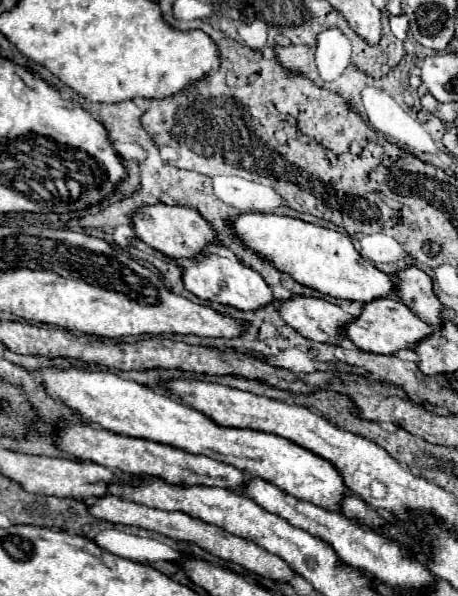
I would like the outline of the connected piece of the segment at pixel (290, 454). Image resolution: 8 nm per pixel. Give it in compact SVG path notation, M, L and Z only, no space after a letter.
M45 369L39 373L39 377L51 397L75 409L89 423L109 429L111 433L125 433L125 437L145 437L147 441L173 445L187 453L197 453L229 463L237 469L243 469L249 477L265 477L265 481L273 481L273 485L285 493L329 511L339 511L339 499L347 493L339 471L329 461L313 455L311 451L271 433L221 427L215 421L209 421L209 417L203 413L197 413L197 409L179 405L165 393L153 391L135 381L125 381L115 373L91 369Z

